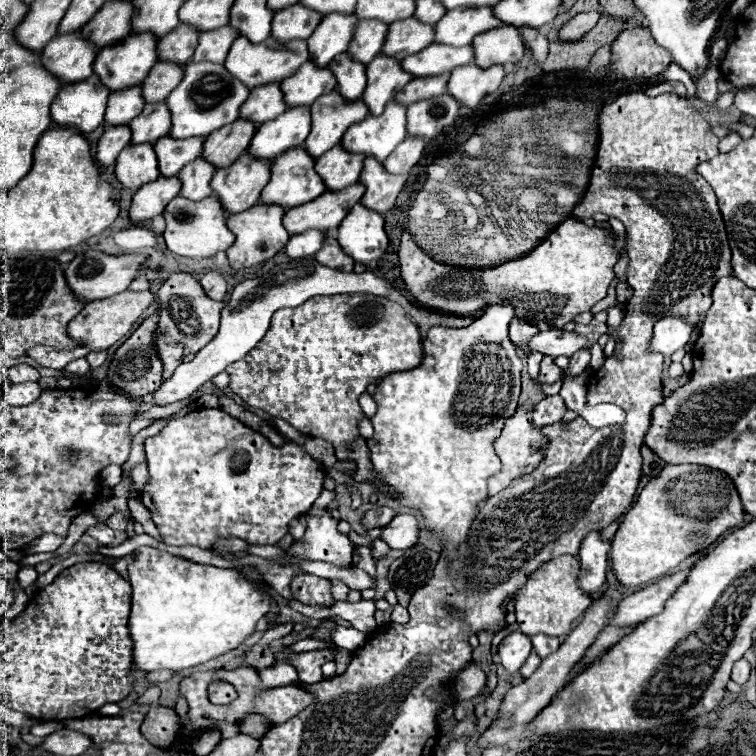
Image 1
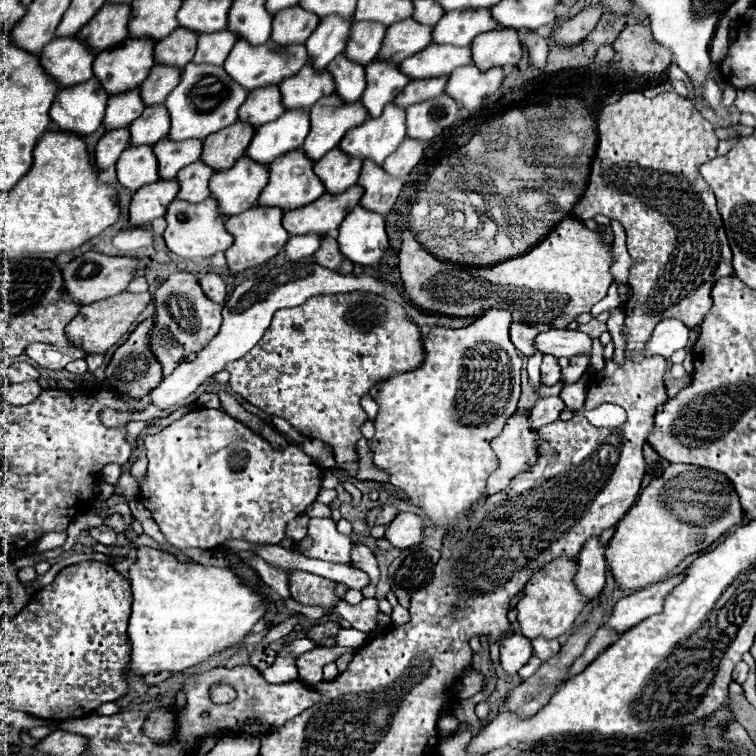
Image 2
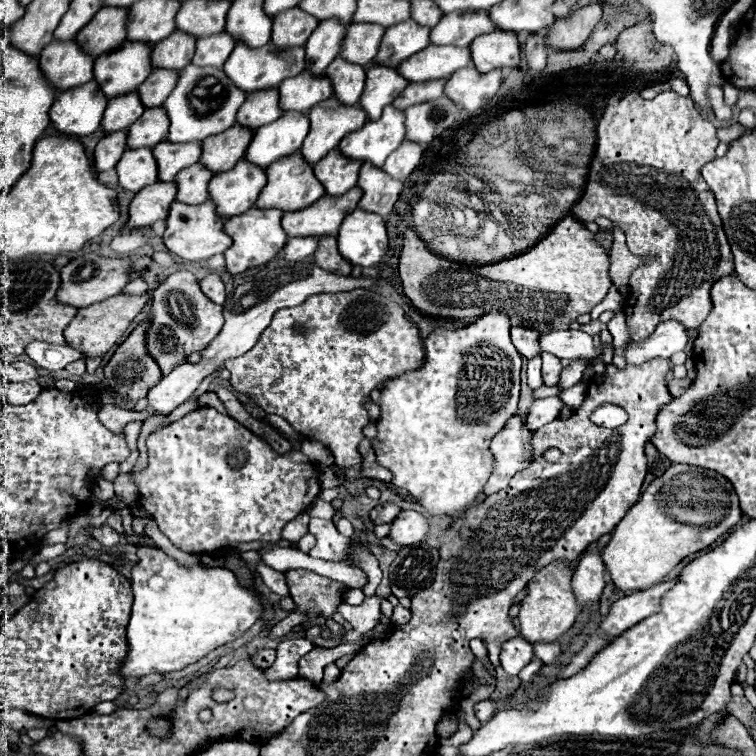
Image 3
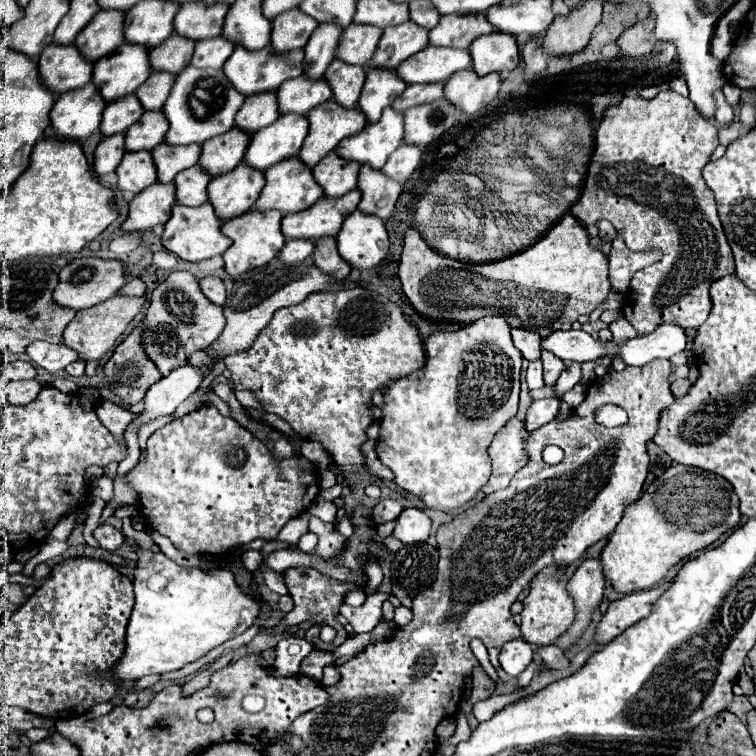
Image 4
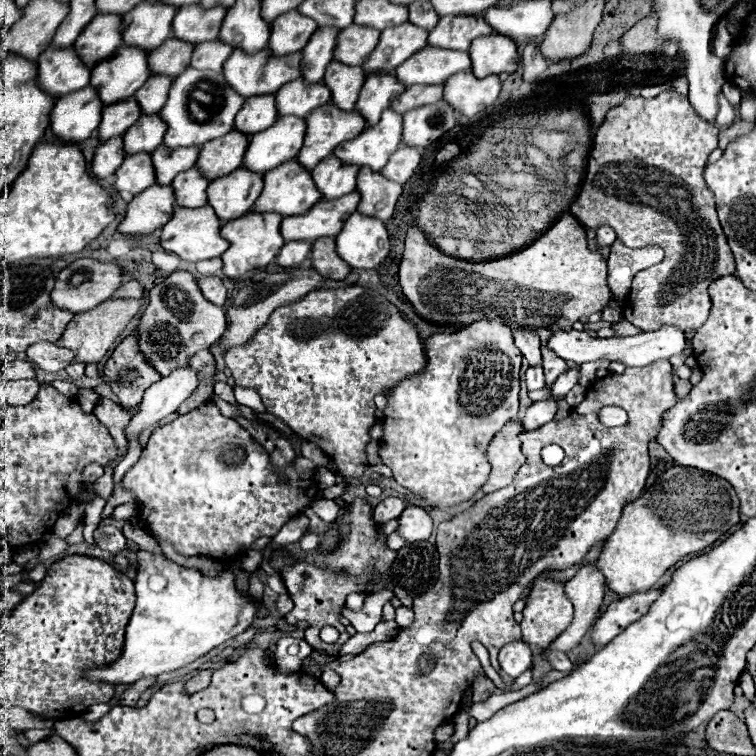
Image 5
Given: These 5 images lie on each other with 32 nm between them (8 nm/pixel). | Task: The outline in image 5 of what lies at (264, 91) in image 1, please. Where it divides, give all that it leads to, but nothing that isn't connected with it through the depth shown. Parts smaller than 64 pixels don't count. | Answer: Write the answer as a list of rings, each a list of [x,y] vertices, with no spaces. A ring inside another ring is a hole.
[[[250,98],[236,114],[234,130],[246,136],[254,136],[278,120],[274,98]]]

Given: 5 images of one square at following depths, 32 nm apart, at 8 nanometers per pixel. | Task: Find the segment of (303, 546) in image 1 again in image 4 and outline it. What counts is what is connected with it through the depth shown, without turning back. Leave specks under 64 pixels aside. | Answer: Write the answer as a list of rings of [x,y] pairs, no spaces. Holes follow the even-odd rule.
[[[310,516],[310,532],[318,534],[318,546],[314,548],[314,556],[332,558],[332,554],[340,554],[340,546],[344,546],[346,538],[336,532],[332,522],[322,522],[316,516]]]

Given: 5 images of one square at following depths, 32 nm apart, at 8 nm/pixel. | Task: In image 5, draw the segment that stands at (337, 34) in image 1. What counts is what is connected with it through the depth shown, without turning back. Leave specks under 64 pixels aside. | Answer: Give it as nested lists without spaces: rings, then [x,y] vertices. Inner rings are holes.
[[[318,30],[308,40],[308,46],[302,50],[302,78],[306,84],[316,84],[324,78],[326,66],[332,62],[332,50],[336,46],[338,30]]]

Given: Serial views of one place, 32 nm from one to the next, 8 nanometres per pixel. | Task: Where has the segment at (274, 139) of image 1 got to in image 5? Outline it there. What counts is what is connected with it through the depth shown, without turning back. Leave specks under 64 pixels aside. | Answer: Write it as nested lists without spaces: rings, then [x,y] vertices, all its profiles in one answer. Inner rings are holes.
[[[278,118],[268,130],[256,134],[244,156],[244,168],[256,174],[290,162],[298,156],[306,134],[306,122],[302,118]]]

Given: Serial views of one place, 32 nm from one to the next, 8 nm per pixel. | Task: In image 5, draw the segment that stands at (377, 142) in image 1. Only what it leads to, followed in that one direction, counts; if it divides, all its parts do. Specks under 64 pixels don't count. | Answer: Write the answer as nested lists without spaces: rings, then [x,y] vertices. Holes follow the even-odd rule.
[[[384,110],[376,126],[364,128],[364,134],[360,134],[360,138],[346,142],[340,146],[340,150],[336,148],[334,156],[348,166],[370,166],[374,172],[380,172],[400,146],[400,138],[402,116],[392,114],[392,110]]]

